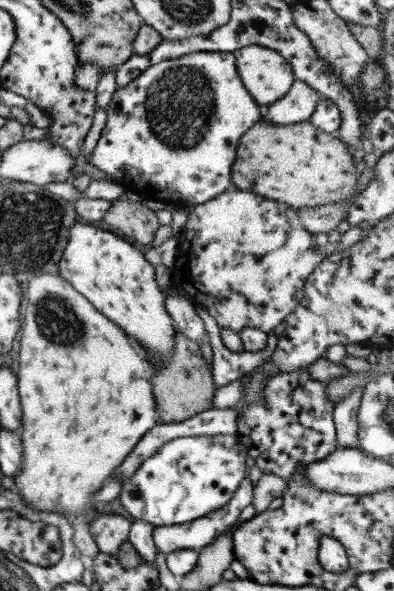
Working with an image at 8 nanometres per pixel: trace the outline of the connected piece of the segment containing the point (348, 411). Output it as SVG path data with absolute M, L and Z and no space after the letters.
M361 387L353 389L345 399L332 404L332 420L335 439L341 449L357 448L357 408L360 402Z

